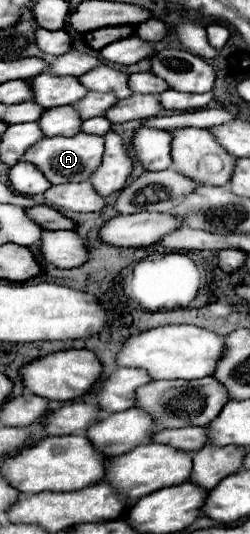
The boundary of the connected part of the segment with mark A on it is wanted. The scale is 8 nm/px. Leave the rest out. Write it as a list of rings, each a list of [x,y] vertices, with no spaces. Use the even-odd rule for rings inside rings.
[[[76,134],[72,138],[42,138],[26,154],[20,158],[24,162],[32,162],[52,184],[66,184],[66,182],[84,182],[90,174],[100,166],[104,154],[104,138],[92,134]]]

